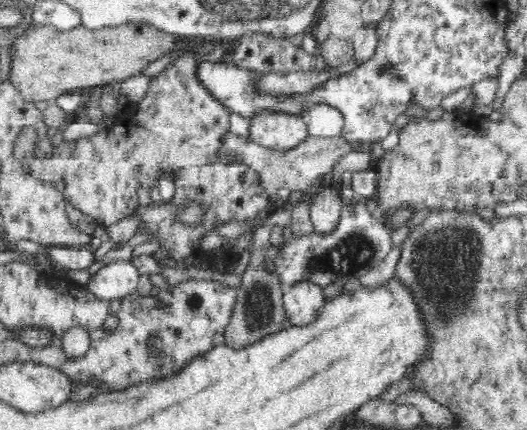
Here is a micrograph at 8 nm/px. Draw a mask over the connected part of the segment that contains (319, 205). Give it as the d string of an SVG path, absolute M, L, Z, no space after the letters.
M327 187L318 192L311 201L310 218L313 223L313 232L319 236L333 233L339 226L339 221L344 208L339 193Z

